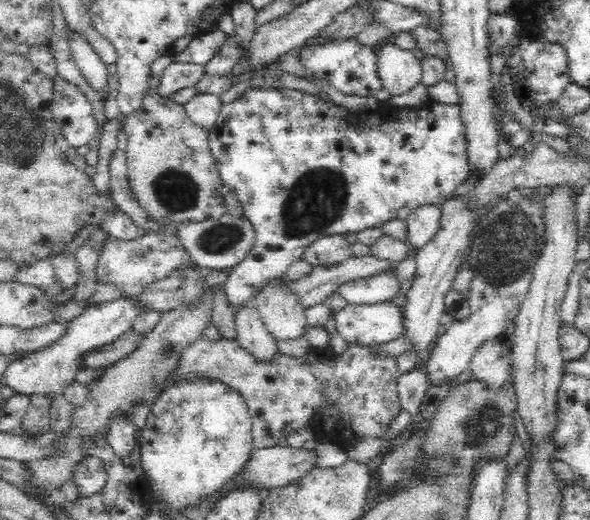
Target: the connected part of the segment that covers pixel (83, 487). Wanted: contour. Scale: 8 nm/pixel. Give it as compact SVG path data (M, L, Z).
M85 457L79 461L73 469L72 479L79 497L91 497L101 493L107 485L107 471L104 469L103 462L97 457Z

